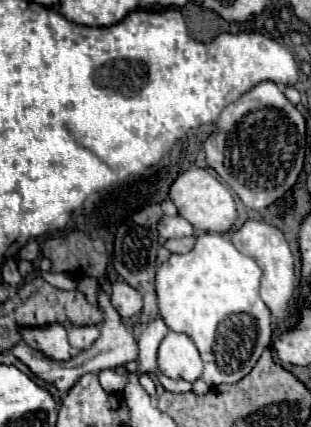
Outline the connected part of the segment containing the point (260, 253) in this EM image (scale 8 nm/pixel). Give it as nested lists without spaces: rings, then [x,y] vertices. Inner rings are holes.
[[[249,219],[231,235],[231,243],[237,247],[239,253],[243,253],[243,255],[255,259],[255,263],[259,263],[259,267],[263,271],[261,299],[271,309],[273,317],[285,319],[287,317],[287,307],[293,301],[295,271],[293,271],[293,255],[291,255],[291,249],[287,245],[283,233],[275,225],[271,225],[263,219]]]

